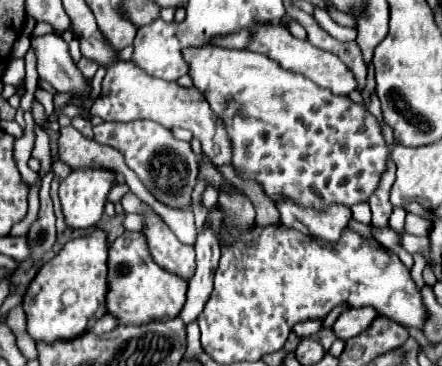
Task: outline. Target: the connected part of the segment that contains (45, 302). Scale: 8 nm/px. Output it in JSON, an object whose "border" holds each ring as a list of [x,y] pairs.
{"border":[[[97,230],[87,236],[77,236],[63,246],[63,250],[49,262],[45,262],[35,278],[29,282],[23,296],[23,310],[27,316],[27,332],[35,342],[57,342],[71,340],[91,330],[91,324],[105,314],[105,294],[107,294],[107,234]]]}

